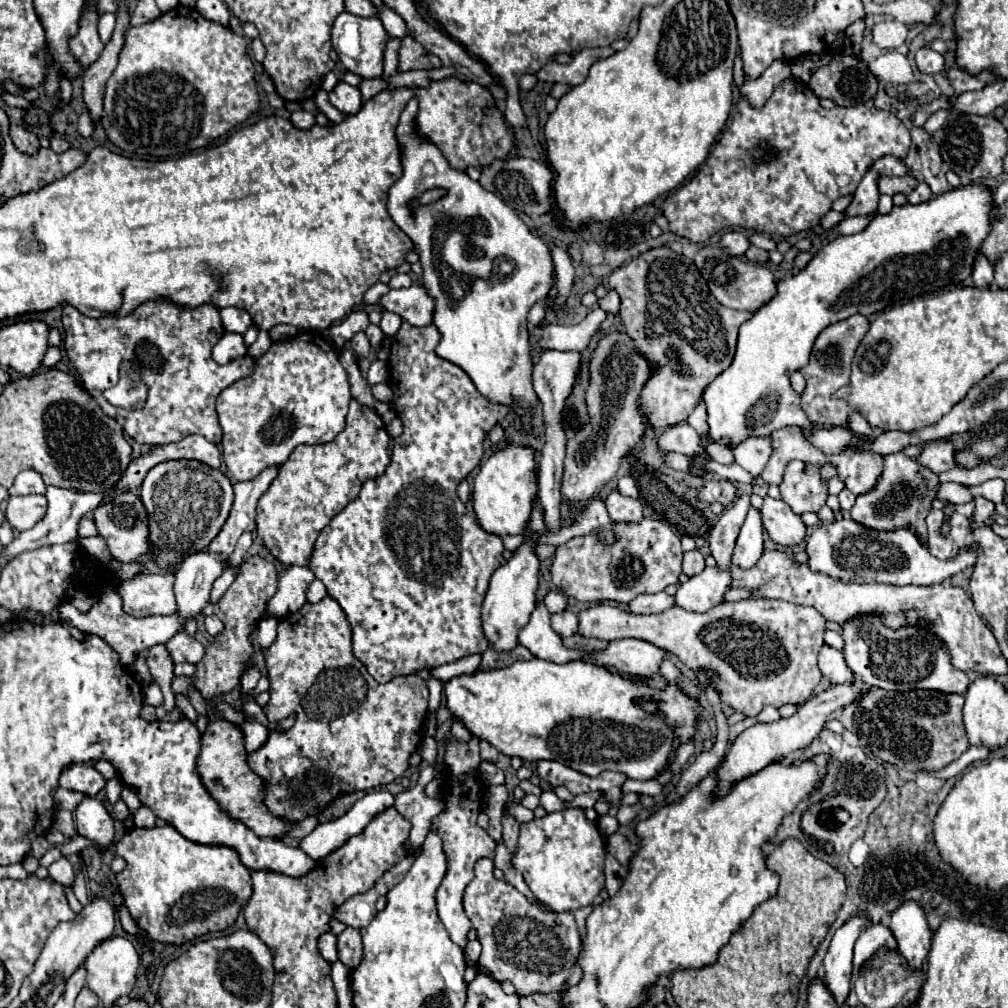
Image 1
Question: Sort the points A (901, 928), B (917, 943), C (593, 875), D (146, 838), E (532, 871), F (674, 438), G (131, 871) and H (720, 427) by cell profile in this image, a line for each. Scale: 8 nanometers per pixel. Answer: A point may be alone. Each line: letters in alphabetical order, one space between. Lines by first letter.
A B
C E
D G
F
H

